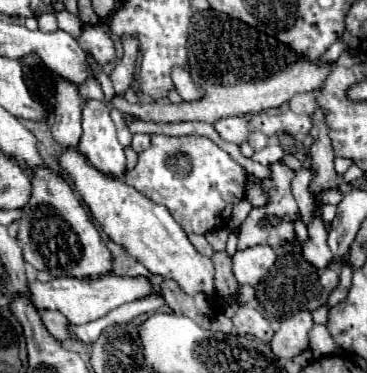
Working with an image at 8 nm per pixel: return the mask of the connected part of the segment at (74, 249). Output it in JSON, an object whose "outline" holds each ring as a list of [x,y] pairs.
{"outline":[[[43,167],[31,179],[33,193],[23,207],[21,227],[17,239],[23,243],[23,257],[39,271],[49,271],[53,277],[101,277],[111,273],[113,257],[99,237],[97,225],[87,215],[83,203],[71,189],[71,183],[63,175],[55,175]]]}

